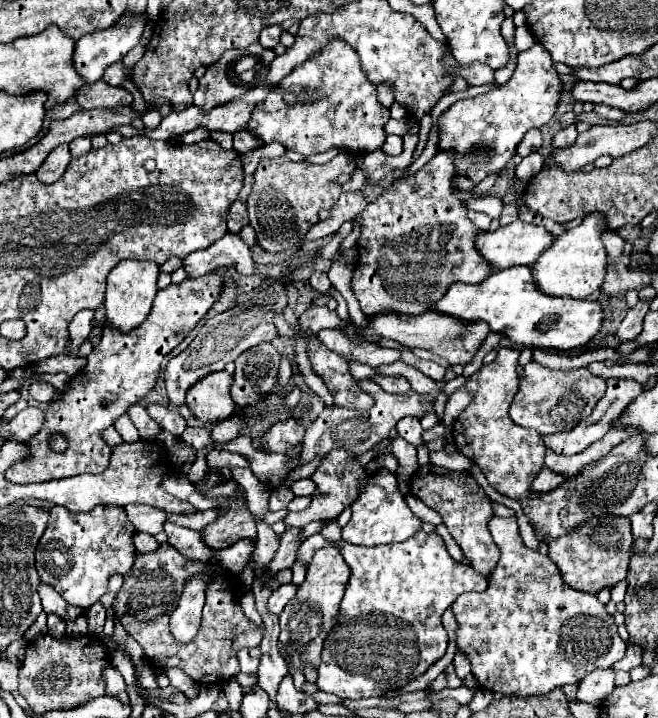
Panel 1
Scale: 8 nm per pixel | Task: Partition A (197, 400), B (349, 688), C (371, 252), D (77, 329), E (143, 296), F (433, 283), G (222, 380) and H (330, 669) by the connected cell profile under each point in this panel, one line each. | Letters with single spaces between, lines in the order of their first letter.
A G
B H
C F
D
E

